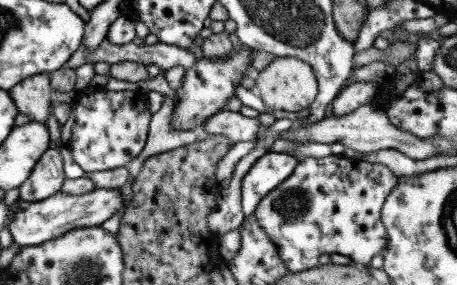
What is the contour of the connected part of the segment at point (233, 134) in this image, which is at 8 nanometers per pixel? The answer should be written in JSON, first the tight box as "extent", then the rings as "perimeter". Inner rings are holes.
{"extent":[203,109,260,142],"perimeter":[[[224,109],[206,119],[203,129],[206,133],[224,135],[233,142],[243,142],[256,140],[260,126],[258,117],[253,113]]]}

